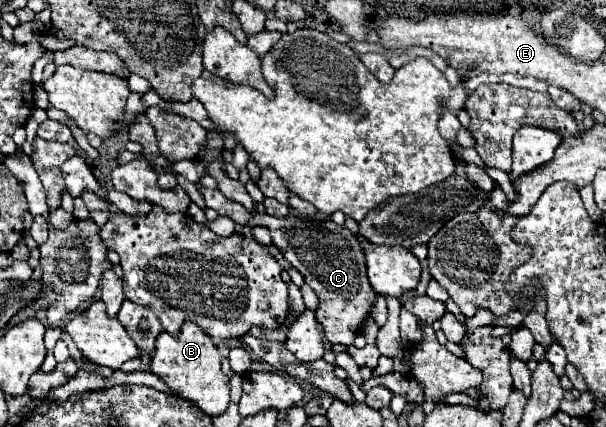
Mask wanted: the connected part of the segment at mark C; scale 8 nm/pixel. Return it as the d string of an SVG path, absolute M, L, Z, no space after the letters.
M201 190L207 208L213 208L221 216L229 216L235 224L241 226L265 226L273 238L273 244L281 250L285 260L301 272L305 282L315 290L319 298L319 306L315 310L315 318L321 324L327 342L351 346L357 332L361 332L363 322L369 318L377 292L367 280L363 246L353 232L345 226L337 226L331 220L309 220L299 218L297 214L289 214L285 218L275 218L267 214L251 214L241 204L225 198L219 190Z

